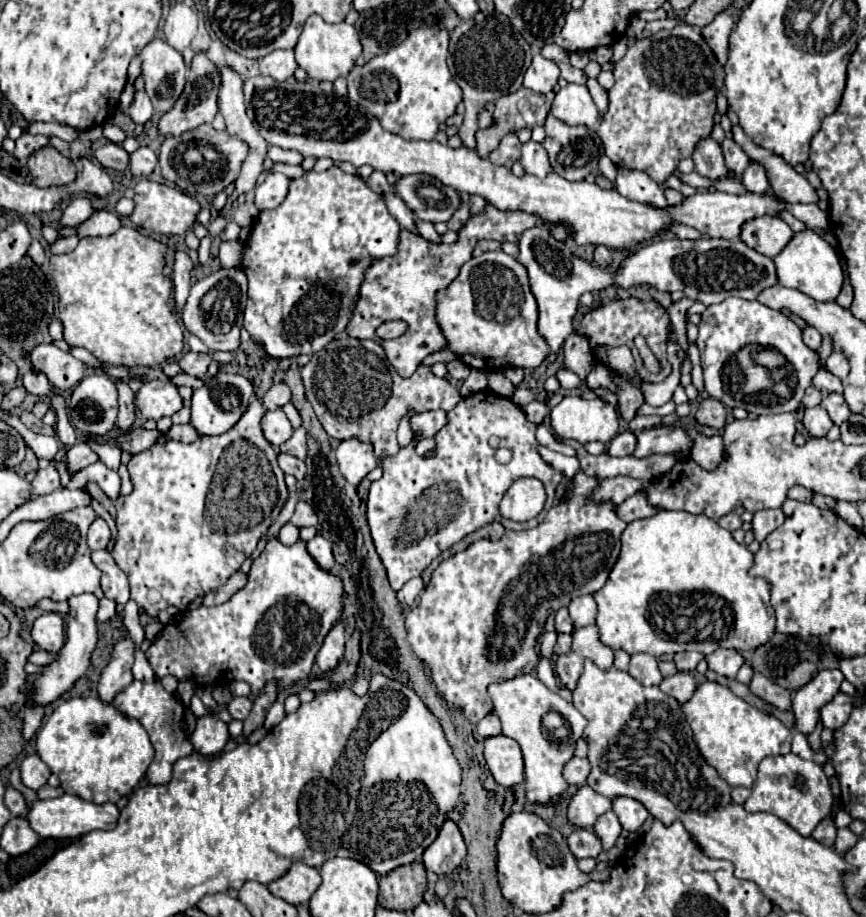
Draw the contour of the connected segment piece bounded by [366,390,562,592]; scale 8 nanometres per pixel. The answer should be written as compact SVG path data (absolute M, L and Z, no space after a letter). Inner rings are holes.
M482 390L476 392L472 396L466 396L460 400L460 404L448 412L448 426L444 426L438 434L436 434L436 454L432 458L422 458L414 452L414 442L410 442L408 446L400 448L398 454L384 458L382 468L384 468L384 476L378 482L372 482L370 486L370 494L368 494L368 526L374 538L374 546L378 550L378 556L382 558L382 562L386 562L386 572L388 572L388 580L390 586L398 592L410 578L420 576L422 570L446 548L450 548L452 544L456 544L460 538L464 538L466 534L474 532L476 528L488 524L488 522L502 522L508 528L520 530L524 528L518 522L506 520L504 516L500 516L500 500L504 496L504 492L510 488L510 484L516 478L522 476L534 476L538 478L544 488L546 488L546 506L544 512L550 510L550 506L554 504L554 494L556 494L556 486L562 480L562 474L558 470L554 470L550 464L546 464L540 454L536 452L536 424L528 422L526 414L510 400L510 398L502 398L496 396L490 390ZM498 448L508 448L512 452L512 460L508 464L500 464L496 462L496 450Z

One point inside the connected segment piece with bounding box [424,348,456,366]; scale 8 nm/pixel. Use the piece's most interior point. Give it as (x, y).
(445, 355)

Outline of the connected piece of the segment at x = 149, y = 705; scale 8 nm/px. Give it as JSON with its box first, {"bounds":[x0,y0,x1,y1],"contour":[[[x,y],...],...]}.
{"bounds":[112,680,192,784],"contour":[[[134,680],[130,686],[126,686],[122,692],[114,696],[112,706],[116,706],[130,718],[136,718],[146,728],[156,750],[156,756],[146,772],[146,778],[150,784],[166,784],[172,778],[172,764],[178,758],[192,754],[192,744],[184,732],[184,706],[180,704],[180,700],[174,694],[166,692],[158,680],[154,682]]]}

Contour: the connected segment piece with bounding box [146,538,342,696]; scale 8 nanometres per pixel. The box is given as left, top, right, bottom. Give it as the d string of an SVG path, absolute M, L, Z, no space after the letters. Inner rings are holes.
M272 538L252 562L248 584L242 590L220 606L182 610L178 620L164 626L146 650L146 658L158 678L172 674L178 682L192 680L196 686L244 680L256 696L268 678L280 678L280 688L308 678L324 634L340 616L340 578L320 570L302 540L284 546L278 538Z

